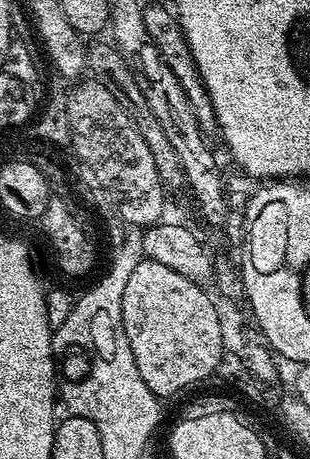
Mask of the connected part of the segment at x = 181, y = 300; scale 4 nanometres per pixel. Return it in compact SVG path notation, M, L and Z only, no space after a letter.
M153 258L140 261L138 268L130 272L126 288L122 288L122 324L126 340L130 340L130 352L134 352L134 364L138 364L142 380L146 380L146 388L161 399L167 400L171 394L211 379L216 373L225 350L218 315L208 296L209 291L201 283L191 282L182 272L174 272L174 268L166 268L166 264L158 264Z

